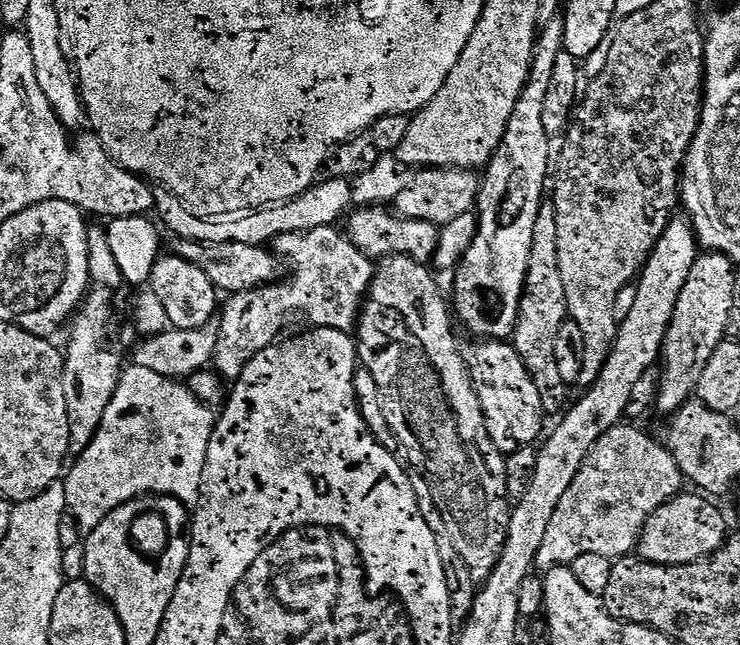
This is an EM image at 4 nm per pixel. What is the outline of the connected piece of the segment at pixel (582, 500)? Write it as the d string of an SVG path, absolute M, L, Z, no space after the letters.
M626 424L615 425L613 428L607 430L599 440L597 440L592 451L590 451L587 459L585 459L583 465L581 466L578 474L575 476L575 480L572 484L570 484L570 488L567 488L566 493L560 499L560 503L556 506L556 510L554 510L554 514L552 515L552 520L550 520L548 524L548 530L546 530L544 535L542 546L540 546L540 550L538 550L535 556L535 569L545 574L556 565L571 564L575 561L575 559L583 555L598 554L611 560L617 560L617 558L626 555L629 551L632 552L635 549L638 535L634 533L634 526L626 524L626 520L624 520L624 516L628 516L628 520L630 520L632 506L634 506L632 502L642 500L642 496L646 494L648 504L650 504L650 500L652 500L652 502L656 502L659 506L661 506L664 501L671 500L679 494L681 488L683 487L683 485L681 485L682 482L684 483L684 475L681 473L679 464L677 464L675 458L672 456L672 453L667 447L664 447L661 443L660 445L656 444L644 431L640 430L636 426L626 426Z

